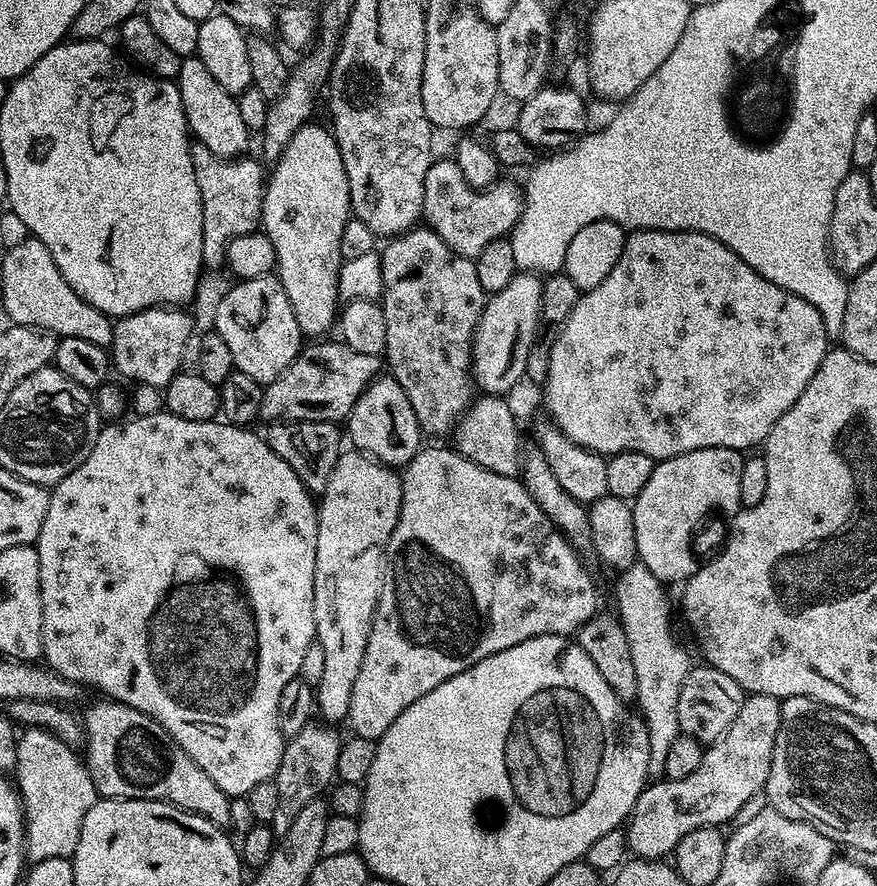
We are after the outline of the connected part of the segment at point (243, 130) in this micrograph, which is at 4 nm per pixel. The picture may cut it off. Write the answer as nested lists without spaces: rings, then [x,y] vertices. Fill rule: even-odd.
[[[189,56],[180,61],[178,87],[182,106],[186,114],[188,131],[194,137],[195,143],[206,146],[206,150],[218,154],[223,160],[235,160],[243,157],[248,148],[250,133],[246,122],[242,122],[242,114],[238,110],[236,97],[231,96],[218,81],[206,70],[199,56]]]

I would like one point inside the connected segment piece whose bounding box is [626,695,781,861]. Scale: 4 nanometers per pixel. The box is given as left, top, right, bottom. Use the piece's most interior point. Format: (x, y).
(734, 768)

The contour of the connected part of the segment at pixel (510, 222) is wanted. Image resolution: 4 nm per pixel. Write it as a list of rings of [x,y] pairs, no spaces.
[[[433,159],[430,170],[426,170],[426,186],[424,187],[423,223],[436,231],[438,238],[450,246],[460,256],[474,258],[490,246],[490,242],[507,237],[524,209],[524,194],[521,185],[511,184],[507,178],[501,178],[491,188],[472,188],[466,178],[462,178],[462,170],[458,170],[455,159]]]

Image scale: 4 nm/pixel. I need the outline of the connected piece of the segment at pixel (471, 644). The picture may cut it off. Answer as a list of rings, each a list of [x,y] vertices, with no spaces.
[[[421,447],[415,458],[402,469],[402,510],[398,514],[398,526],[394,526],[394,534],[390,534],[386,549],[386,579],[380,589],[378,606],[372,619],[370,638],[366,642],[366,655],[362,657],[362,666],[358,670],[358,678],[354,681],[354,690],[350,690],[350,710],[346,724],[347,727],[352,727],[350,732],[354,736],[379,740],[382,734],[386,734],[386,730],[390,730],[390,722],[394,722],[394,718],[398,718],[398,714],[402,714],[406,706],[414,706],[414,702],[430,694],[434,686],[442,686],[442,682],[462,674],[462,670],[482,662],[482,658],[520,644],[523,640],[542,635],[571,637],[585,620],[595,616],[598,611],[596,584],[580,561],[583,560],[581,553],[577,552],[572,543],[552,524],[550,518],[538,506],[538,502],[530,498],[523,483],[514,476],[494,474],[494,470],[486,470],[470,462],[451,447],[448,448]]]

